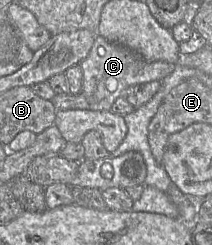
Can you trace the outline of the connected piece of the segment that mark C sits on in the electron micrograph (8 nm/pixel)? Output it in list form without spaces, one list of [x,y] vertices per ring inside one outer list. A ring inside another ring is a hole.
[[[96,35],[88,55],[79,63],[83,82],[81,93],[93,111],[110,111],[115,100],[128,87],[151,81],[161,81],[170,75],[176,64],[164,61],[146,61],[130,49]]]

